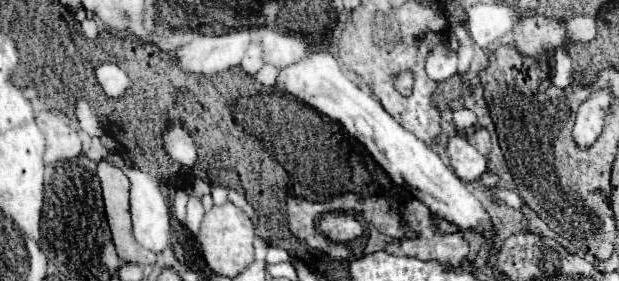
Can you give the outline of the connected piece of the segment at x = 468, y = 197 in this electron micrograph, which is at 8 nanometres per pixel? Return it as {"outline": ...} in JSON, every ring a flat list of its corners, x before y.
{"outline":[[312,54,288,68,284,68,278,76,282,88,286,88,296,98,304,100,318,112,338,120,344,130,354,136,364,148,372,154,372,158,388,172,388,176,398,186,408,186,412,194,422,200,428,208,438,212,440,218,456,224,462,230,478,230,486,238,494,234,490,218,482,204,474,194,460,182,460,178,442,162,442,158,428,148,422,140,418,140,412,132,402,128,378,100,370,96,370,92,358,88,338,66,338,62,330,54]]}

